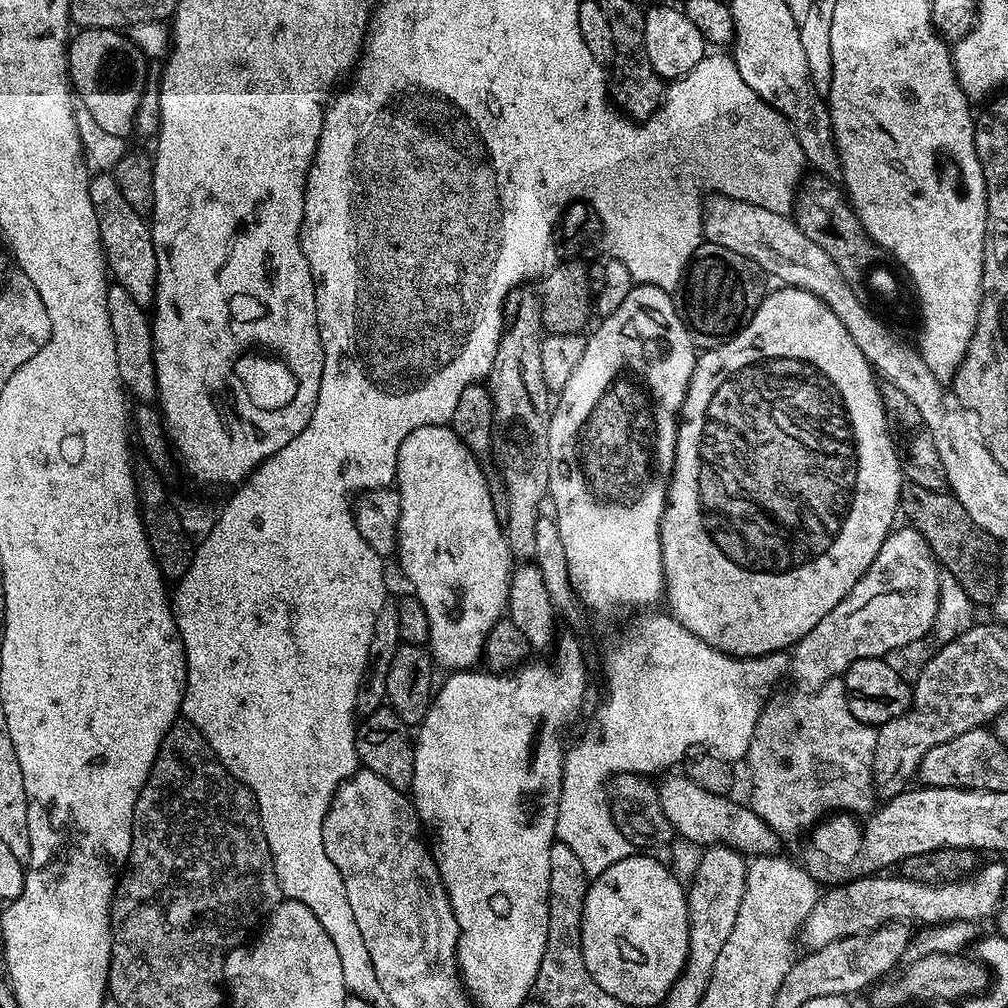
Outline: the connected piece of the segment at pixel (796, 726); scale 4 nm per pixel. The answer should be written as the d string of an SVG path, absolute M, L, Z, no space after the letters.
M843 679L828 680L807 694L809 696L792 696L784 701L773 699L764 705L758 726L754 726L754 738L746 757L753 784L750 807L780 834L784 834L787 828L792 832L808 828L825 814L837 810L851 814L871 813L872 803L878 800L876 786L872 782L876 728L850 714L848 699L844 697Z

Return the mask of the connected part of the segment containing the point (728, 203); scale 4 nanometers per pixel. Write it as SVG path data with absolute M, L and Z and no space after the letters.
M717 195L713 200L716 201L713 204L711 201L704 213L704 240L750 258L760 267L761 273L772 275L781 285L801 288L826 302L826 306L838 314L838 320L846 326L858 350L862 350L871 362L877 377L896 386L896 352L908 352L913 345L893 332L873 309L861 302L852 284L842 278L842 270L834 266L834 258L830 258L822 246L810 242L791 215L774 214L774 210L754 206L748 200L734 200L731 196Z

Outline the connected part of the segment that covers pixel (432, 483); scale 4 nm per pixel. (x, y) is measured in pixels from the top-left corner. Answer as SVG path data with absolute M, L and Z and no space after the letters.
M427 424L426 426L418 426L418 430L414 430L414 434L410 434L406 438L406 442L400 447L398 466L396 467L395 487L401 496L401 514L399 522L399 545L398 557L400 556L400 564L404 567L404 572L408 575L408 580L412 583L411 590L414 596L420 600L429 616L430 628L430 651L434 657L435 663L440 664L447 670L472 670L477 667L476 664L481 663L482 657L486 652L488 635L494 630L494 626L505 615L508 607L508 587L512 581L512 569L514 567L514 557L508 538L506 535L505 525L496 517L494 512L494 502L492 501L492 484L488 476L484 473L485 465L477 460L473 452L471 452L462 442L462 438L448 424Z

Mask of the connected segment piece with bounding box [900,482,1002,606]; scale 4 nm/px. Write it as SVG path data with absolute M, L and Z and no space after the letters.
M908 482L900 489L900 512L903 519L905 516L908 519L905 521L926 538L941 569L955 578L962 590L966 590L973 605L991 605L995 601L1000 595L1002 576L998 571L997 553L992 553L993 541L976 525L974 518L966 514L956 496L947 490L935 492L926 486Z

